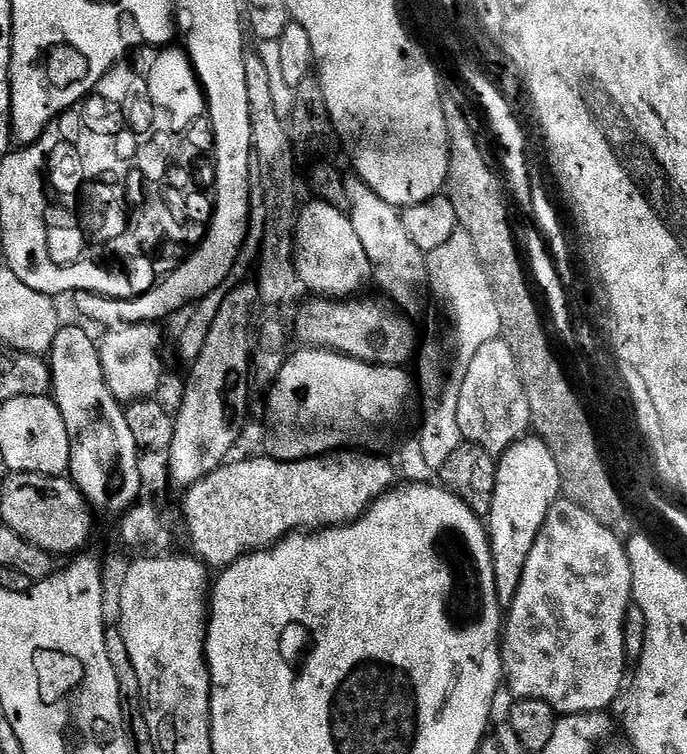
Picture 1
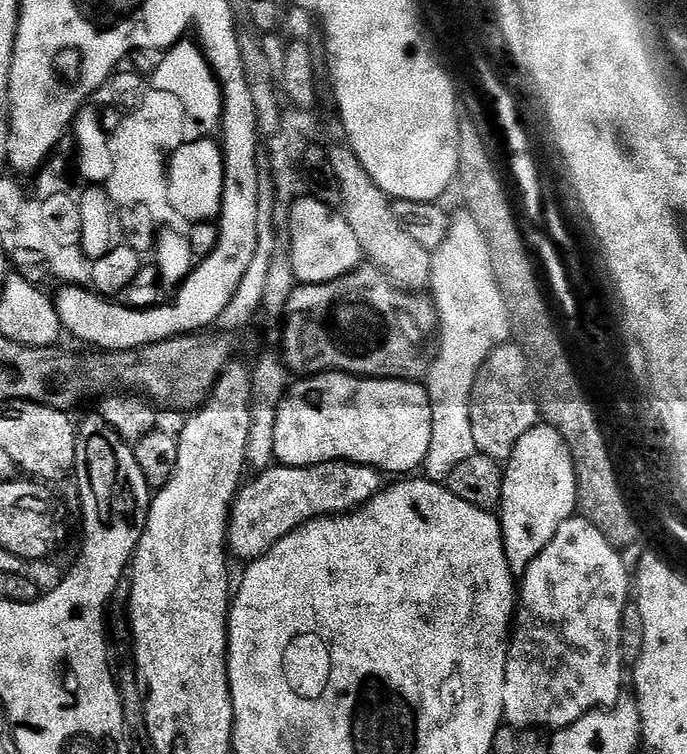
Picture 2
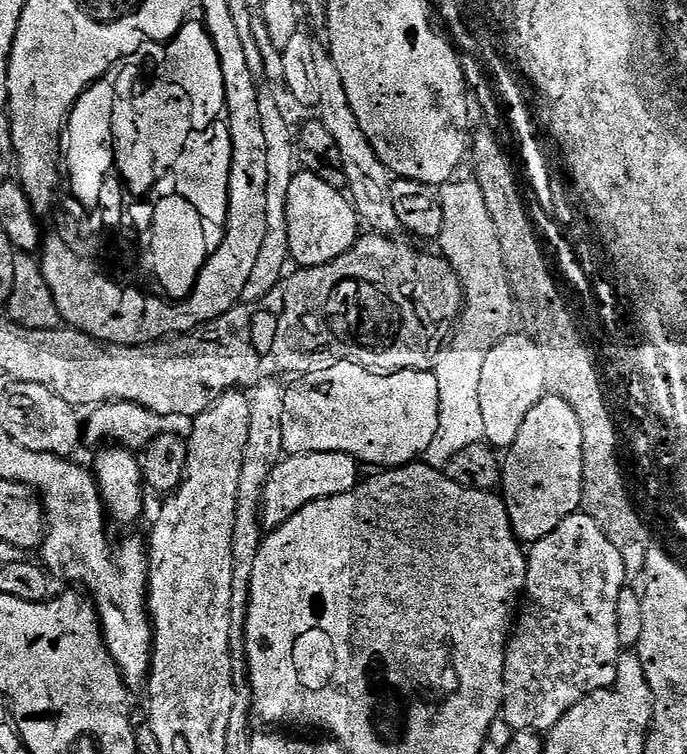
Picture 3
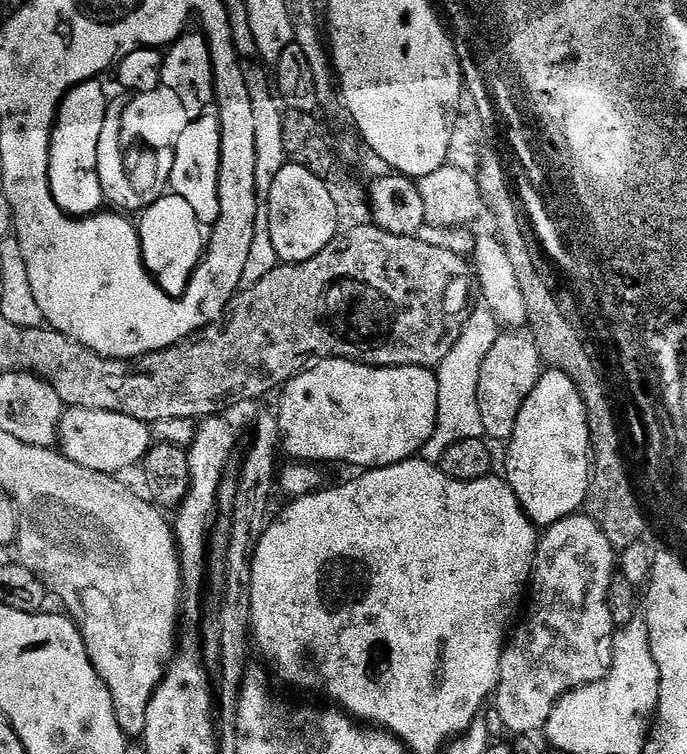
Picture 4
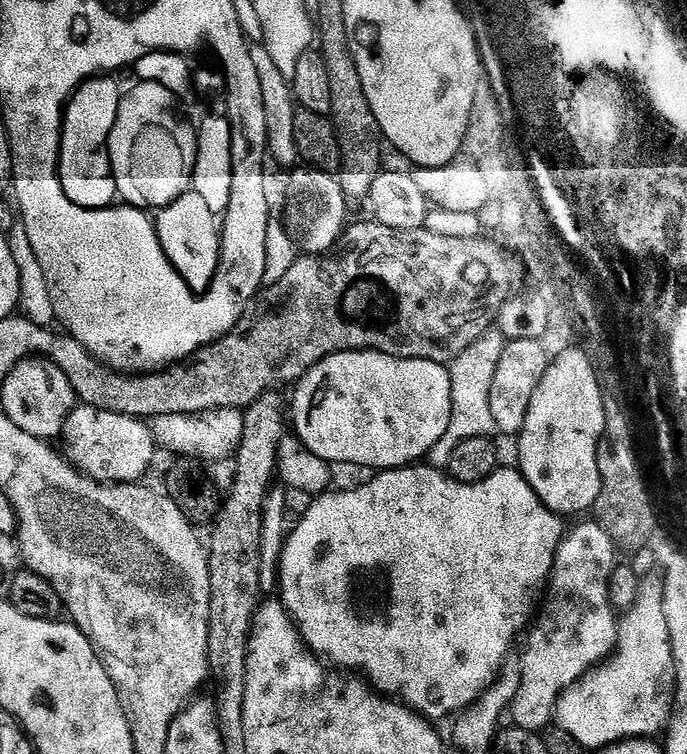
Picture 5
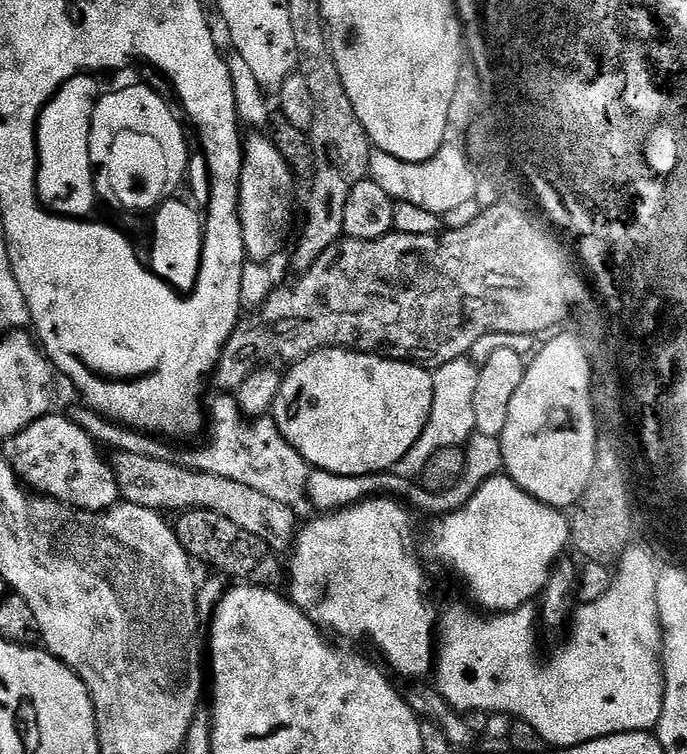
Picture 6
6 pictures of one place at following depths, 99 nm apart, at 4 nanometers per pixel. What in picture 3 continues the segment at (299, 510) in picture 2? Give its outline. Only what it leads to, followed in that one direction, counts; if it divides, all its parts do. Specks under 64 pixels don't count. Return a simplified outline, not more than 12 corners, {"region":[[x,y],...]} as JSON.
{"region":[[341,452],[275,463],[259,522],[284,525],[317,499],[357,487],[359,465]]}

